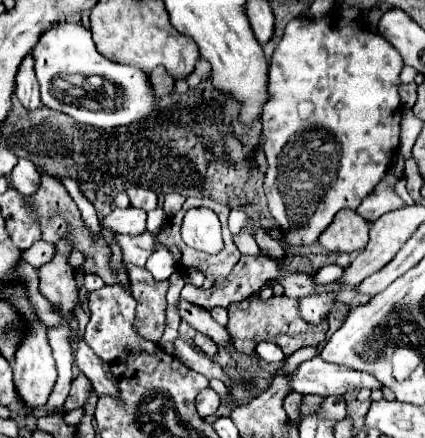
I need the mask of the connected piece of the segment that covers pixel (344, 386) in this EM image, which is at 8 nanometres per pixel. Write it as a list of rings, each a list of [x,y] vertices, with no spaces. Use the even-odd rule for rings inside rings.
[[[321,356],[303,362],[297,372],[289,376],[289,384],[295,392],[319,396],[347,394],[361,388],[383,390],[383,384],[379,384],[375,376],[353,368],[343,368],[343,364],[327,364]]]

